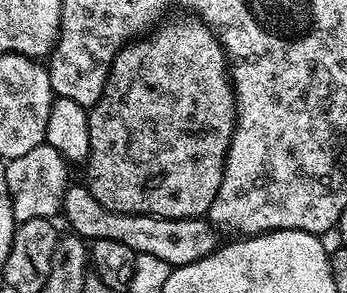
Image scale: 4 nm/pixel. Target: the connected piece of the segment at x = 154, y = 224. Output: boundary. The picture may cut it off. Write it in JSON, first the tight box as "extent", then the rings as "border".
{"extent":[62,183,218,268],"border":[[[69,183],[64,195],[62,217],[69,224],[71,231],[85,242],[110,238],[114,242],[123,242],[130,246],[137,254],[152,254],[162,258],[163,262],[172,268],[180,268],[183,264],[198,262],[198,258],[206,258],[218,247],[217,229],[208,223],[207,219],[162,218],[161,216],[147,216],[146,214],[122,214],[114,210],[106,210],[94,194],[83,183]]]}

